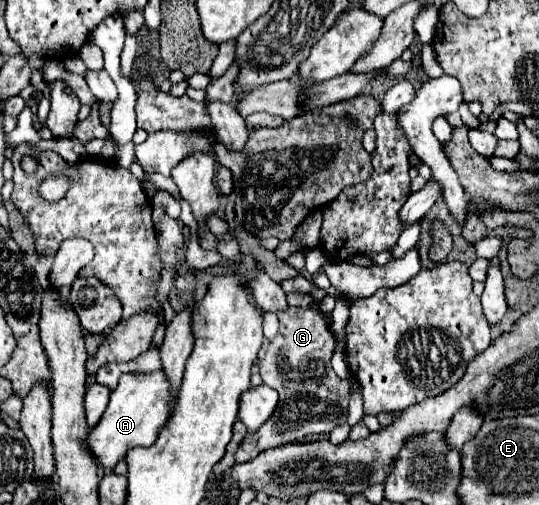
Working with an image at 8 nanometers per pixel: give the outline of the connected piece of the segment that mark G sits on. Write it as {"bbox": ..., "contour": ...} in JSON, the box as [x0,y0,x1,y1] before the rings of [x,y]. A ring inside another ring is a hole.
{"bbox":[235,307,353,463],"contour":[[[289,307],[279,311],[277,317],[281,323],[279,333],[269,343],[259,367],[263,383],[279,393],[279,405],[257,433],[243,439],[235,453],[235,463],[245,463],[269,447],[293,443],[309,433],[329,433],[339,421],[345,421],[347,415],[353,383],[351,379],[339,379],[331,369],[335,339],[327,323],[321,319],[321,313]]]}

